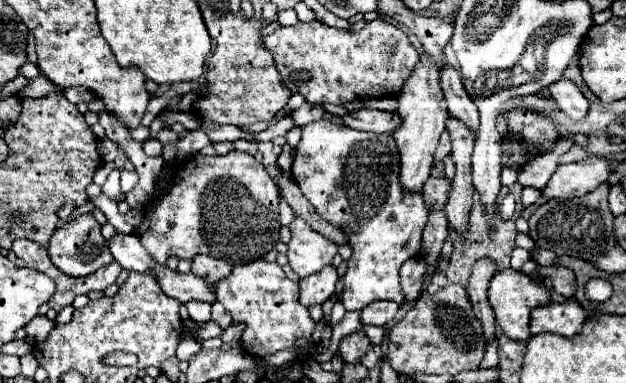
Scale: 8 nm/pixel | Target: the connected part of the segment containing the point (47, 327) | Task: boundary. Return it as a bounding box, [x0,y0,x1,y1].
[25,316,55,342]

